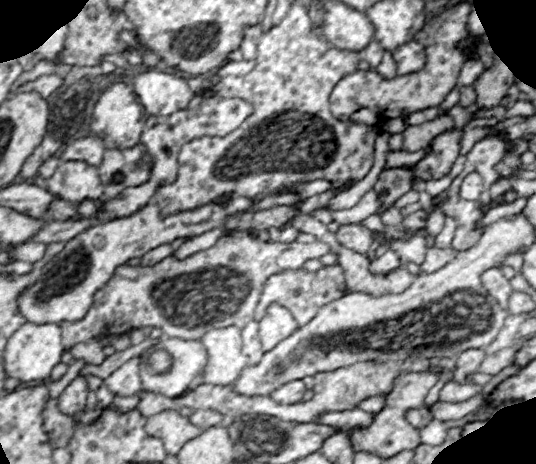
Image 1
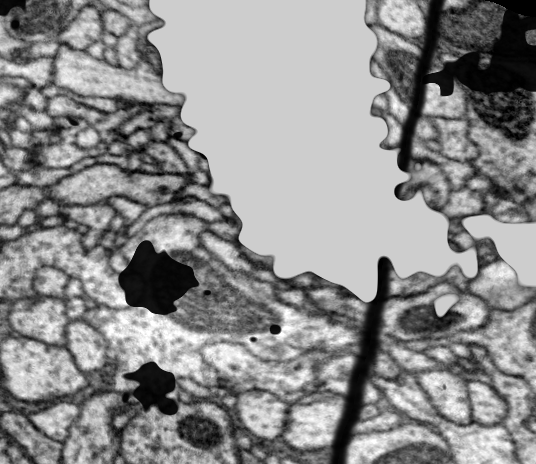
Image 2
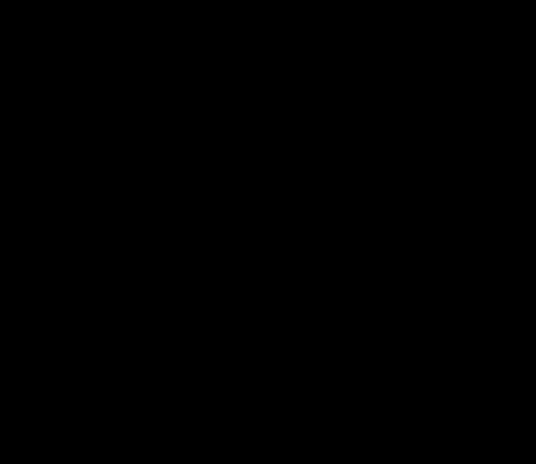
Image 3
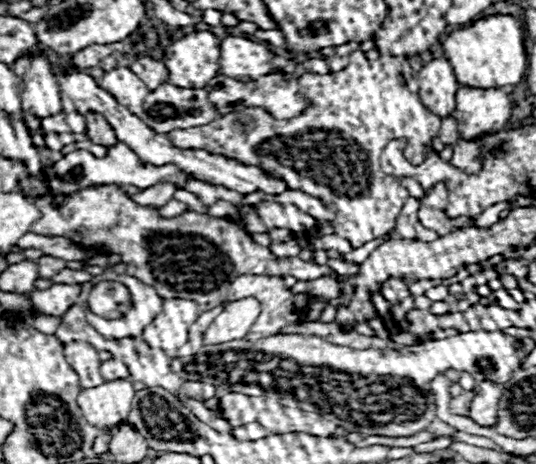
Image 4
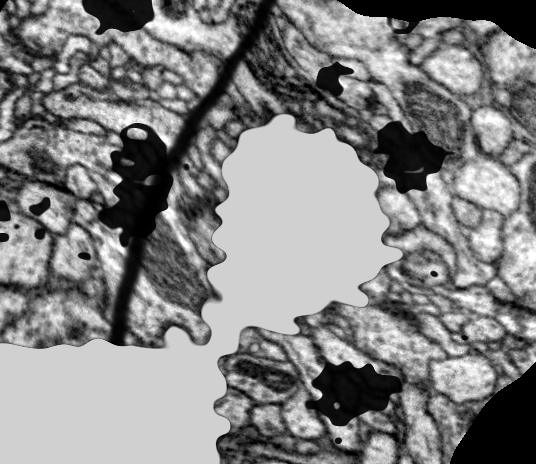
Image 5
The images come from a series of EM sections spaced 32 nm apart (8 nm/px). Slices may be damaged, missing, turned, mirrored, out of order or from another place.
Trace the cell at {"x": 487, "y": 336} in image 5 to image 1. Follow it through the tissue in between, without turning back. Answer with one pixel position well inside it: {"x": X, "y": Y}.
{"x": 73, "y": 402}

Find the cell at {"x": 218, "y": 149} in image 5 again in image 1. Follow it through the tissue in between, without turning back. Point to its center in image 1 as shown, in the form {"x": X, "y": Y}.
{"x": 356, "y": 236}

